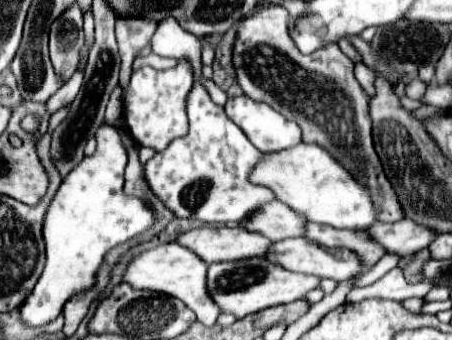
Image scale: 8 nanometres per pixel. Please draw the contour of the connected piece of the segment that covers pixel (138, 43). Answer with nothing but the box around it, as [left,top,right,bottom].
[116,18,158,90]

